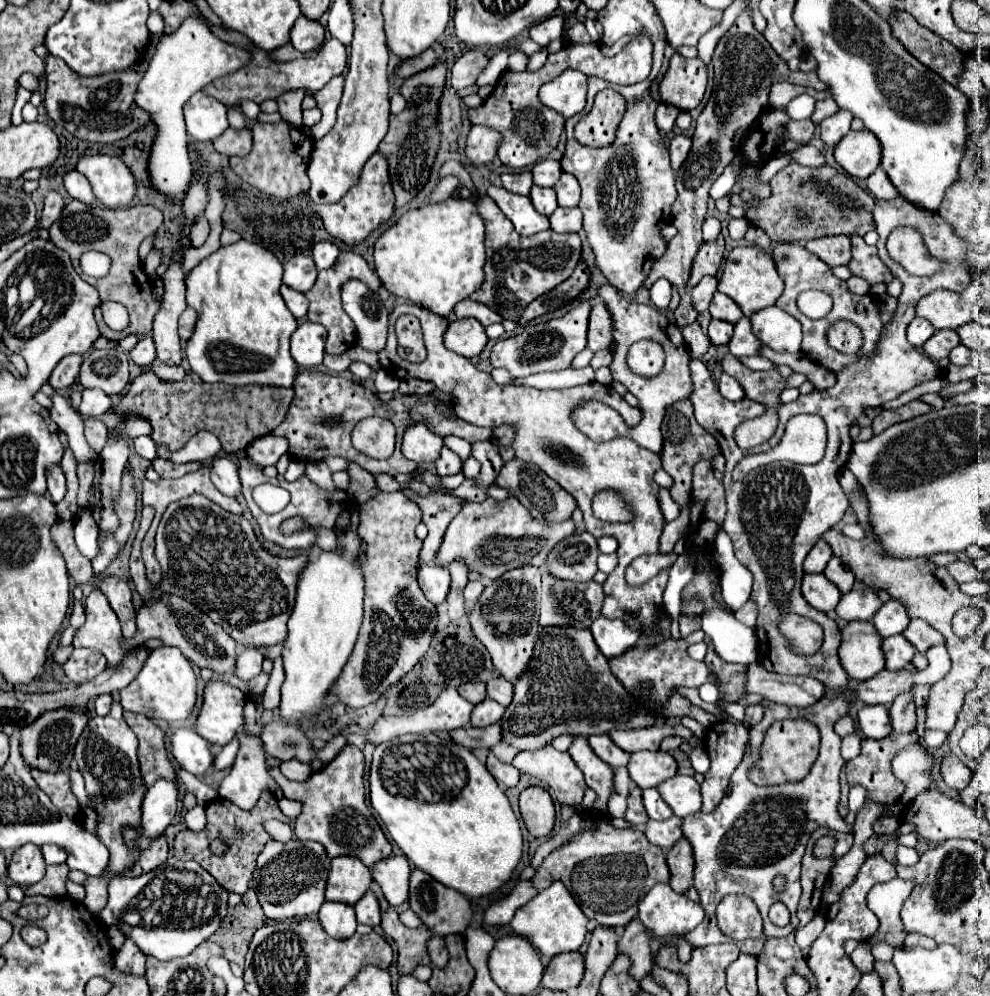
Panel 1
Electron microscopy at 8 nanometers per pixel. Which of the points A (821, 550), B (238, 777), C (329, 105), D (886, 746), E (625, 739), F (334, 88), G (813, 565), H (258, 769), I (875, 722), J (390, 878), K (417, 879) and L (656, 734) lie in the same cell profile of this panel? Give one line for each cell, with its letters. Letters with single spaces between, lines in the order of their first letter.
A G
B H
C F
D
E L
I
J
K

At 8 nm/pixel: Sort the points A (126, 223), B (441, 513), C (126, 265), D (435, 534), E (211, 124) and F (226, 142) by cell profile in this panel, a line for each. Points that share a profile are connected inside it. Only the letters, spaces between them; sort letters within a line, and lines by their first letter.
A C
B D
E
F

